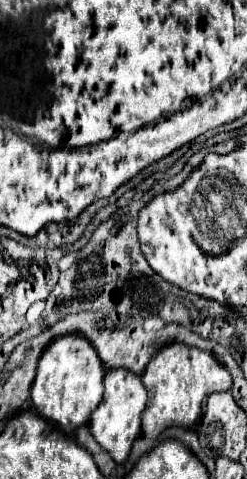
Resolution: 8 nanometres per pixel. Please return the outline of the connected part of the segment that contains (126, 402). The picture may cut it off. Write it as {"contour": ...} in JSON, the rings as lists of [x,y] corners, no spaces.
{"contour":[[[125,369],[107,371],[103,377],[103,387],[105,387],[103,401],[91,413],[89,429],[91,429],[91,435],[97,439],[97,443],[101,443],[101,447],[117,463],[123,463],[129,457],[133,441],[141,433],[141,413],[145,411],[145,405],[147,405],[147,391],[141,383],[141,377]]]}

